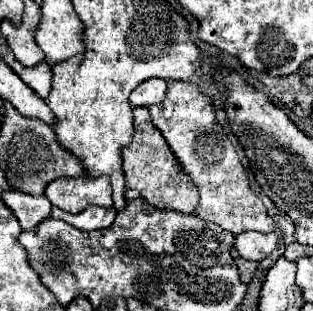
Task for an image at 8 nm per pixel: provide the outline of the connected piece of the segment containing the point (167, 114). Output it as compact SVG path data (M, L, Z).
M171 80L165 100L149 106L149 112L153 124L161 130L161 134L173 148L179 164L183 164L185 172L189 172L193 182L199 186L201 200L195 212L199 218L219 224L233 234L247 230L273 232L273 220L269 218L263 202L253 194L247 170L239 160L231 136L223 126L217 124L215 106L207 94L203 94L191 82Z

